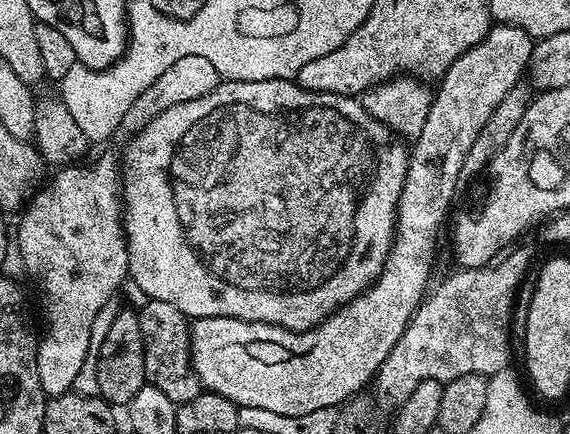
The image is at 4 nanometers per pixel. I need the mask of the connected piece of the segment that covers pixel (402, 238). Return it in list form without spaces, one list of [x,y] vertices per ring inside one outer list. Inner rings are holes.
[[[493,23],[482,42],[466,50],[466,54],[459,56],[439,77],[434,88],[430,114],[426,116],[426,126],[422,126],[422,134],[414,137],[410,148],[406,182],[396,207],[392,251],[384,261],[379,280],[370,285],[368,291],[360,293],[349,304],[343,304],[339,310],[327,316],[321,324],[304,332],[292,332],[277,324],[246,322],[242,318],[225,316],[202,317],[191,321],[192,365],[207,391],[222,394],[222,398],[230,398],[230,402],[242,408],[262,406],[262,410],[270,410],[274,414],[297,416],[343,405],[364,390],[367,384],[369,387],[373,383],[377,370],[382,362],[386,362],[390,350],[394,350],[398,338],[402,338],[406,326],[429,291],[428,279],[432,276],[436,239],[452,208],[456,187],[461,187],[462,162],[466,162],[466,154],[470,154],[474,138],[478,138],[482,126],[486,126],[490,114],[494,114],[494,109],[498,107],[498,102],[510,94],[513,86],[521,83],[530,62],[533,43],[534,37],[526,34],[526,30],[509,24]]]

